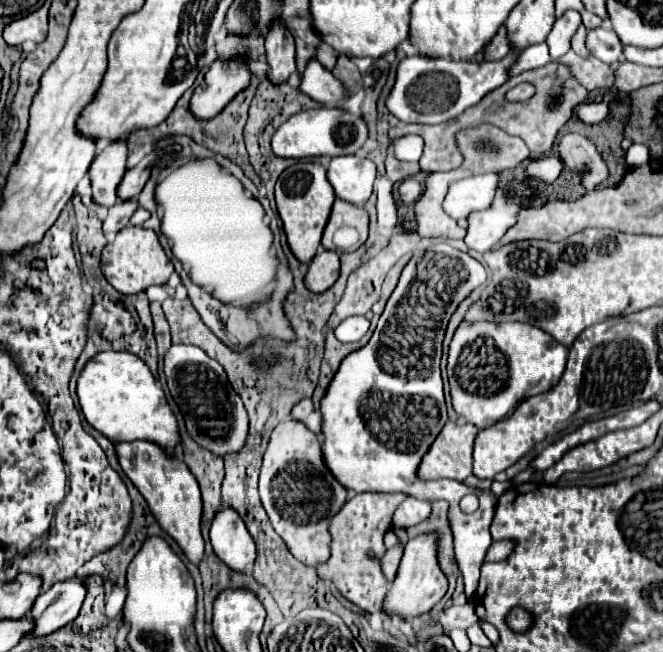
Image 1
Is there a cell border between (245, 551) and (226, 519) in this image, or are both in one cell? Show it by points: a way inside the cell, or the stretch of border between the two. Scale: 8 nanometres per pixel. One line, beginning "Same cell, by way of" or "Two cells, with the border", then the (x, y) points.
Same cell, by way of (240, 546)

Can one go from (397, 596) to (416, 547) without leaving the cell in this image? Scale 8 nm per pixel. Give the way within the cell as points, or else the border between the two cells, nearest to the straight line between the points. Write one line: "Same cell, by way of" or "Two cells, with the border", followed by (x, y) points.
Same cell, by way of (410, 569)

